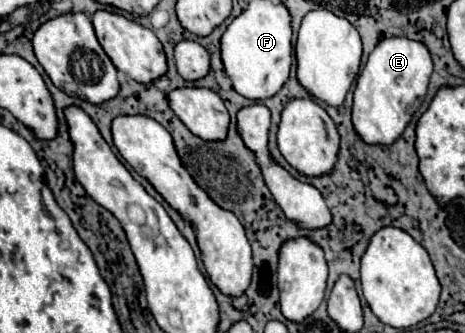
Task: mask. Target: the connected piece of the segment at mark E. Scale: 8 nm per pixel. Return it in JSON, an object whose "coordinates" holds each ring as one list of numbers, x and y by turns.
{"coordinates":[[405,37,383,39,369,55,353,93,353,125,361,139,371,145,391,145,405,131,423,101,431,73,433,59,425,43]]}

